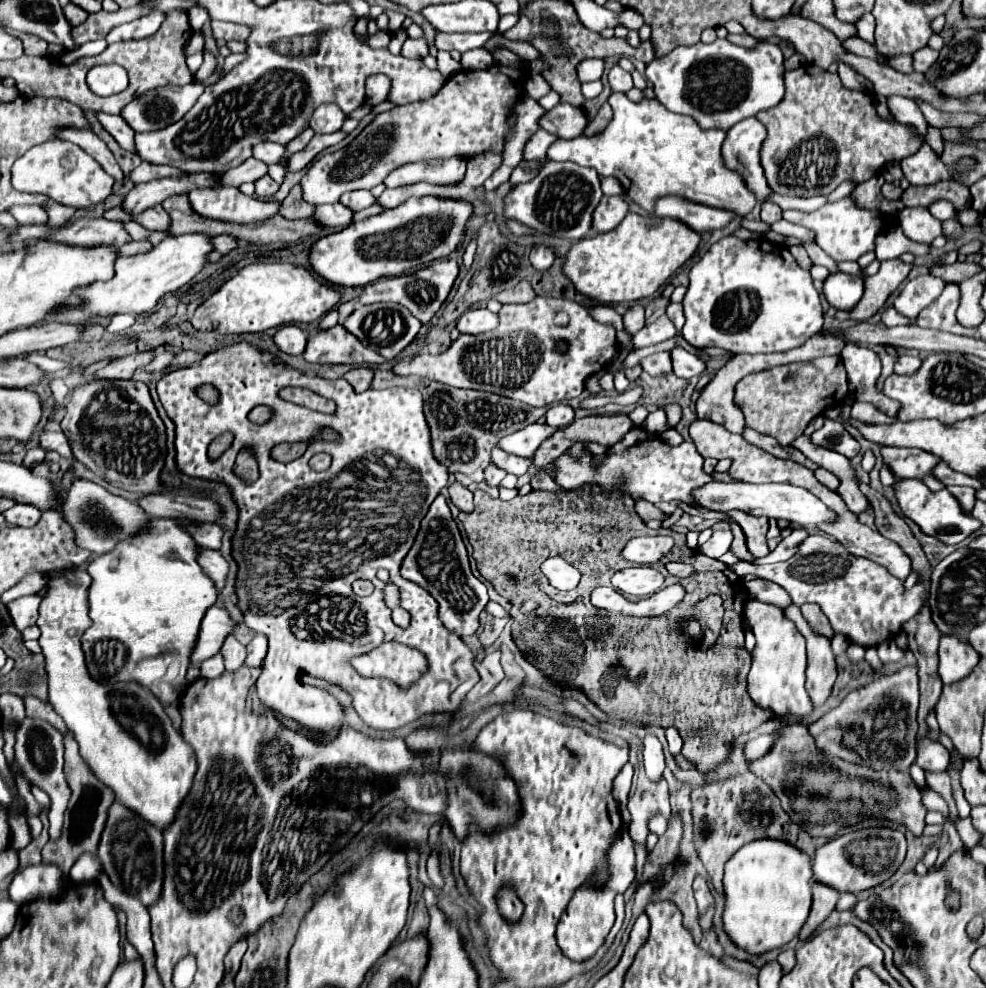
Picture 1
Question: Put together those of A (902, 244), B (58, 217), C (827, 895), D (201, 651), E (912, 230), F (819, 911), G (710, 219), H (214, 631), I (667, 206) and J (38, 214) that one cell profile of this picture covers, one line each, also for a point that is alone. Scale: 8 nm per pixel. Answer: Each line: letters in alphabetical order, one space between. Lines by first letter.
A
B
C F
D H
E
G I
J

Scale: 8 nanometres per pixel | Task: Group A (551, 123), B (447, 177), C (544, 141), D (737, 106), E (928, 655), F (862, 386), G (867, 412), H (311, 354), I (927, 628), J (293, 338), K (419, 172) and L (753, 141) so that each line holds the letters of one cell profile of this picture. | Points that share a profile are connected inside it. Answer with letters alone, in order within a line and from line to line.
A
B K
C
D
E I
F
G
H
J
L

